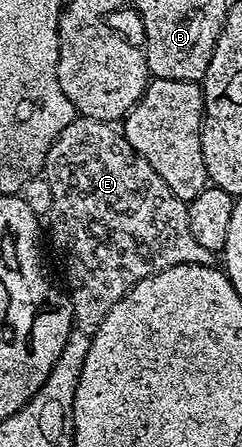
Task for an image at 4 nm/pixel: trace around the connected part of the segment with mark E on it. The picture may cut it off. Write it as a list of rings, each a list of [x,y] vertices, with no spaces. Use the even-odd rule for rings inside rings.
[[[78,115],[61,131],[58,139],[54,139],[44,160],[42,176],[49,181],[50,193],[53,196],[52,205],[46,216],[46,229],[47,232],[48,229],[52,232],[52,245],[60,252],[60,261],[64,264],[64,277],[68,280],[66,292],[68,298],[72,300],[72,319],[75,328],[84,333],[89,335],[96,333],[100,324],[106,319],[106,315],[110,315],[110,307],[114,307],[114,303],[118,303],[118,299],[125,297],[142,279],[146,279],[158,271],[166,271],[175,265],[215,266],[217,264],[217,254],[206,251],[206,247],[201,247],[194,240],[194,235],[190,232],[190,219],[185,201],[178,199],[178,195],[174,195],[174,191],[170,191],[170,187],[166,187],[166,179],[162,179],[162,175],[158,175],[158,171],[154,171],[154,167],[150,167],[150,163],[146,163],[146,159],[142,159],[142,155],[138,155],[138,151],[134,151],[134,147],[130,147],[123,132],[115,124]]]

